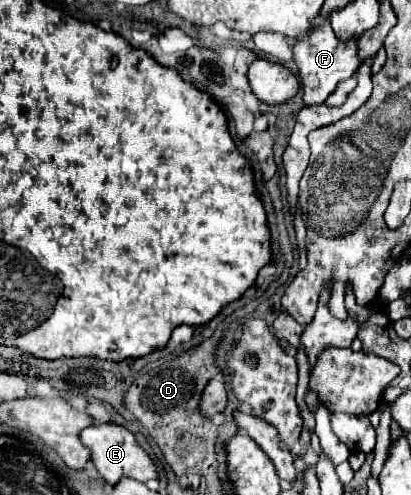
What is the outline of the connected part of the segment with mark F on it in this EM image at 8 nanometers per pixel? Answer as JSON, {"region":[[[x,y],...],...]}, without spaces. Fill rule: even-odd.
{"region":[[[315,25],[293,47],[293,61],[299,69],[301,91],[305,105],[321,105],[341,81],[349,79],[357,71],[357,43],[341,43],[329,25]]]}

